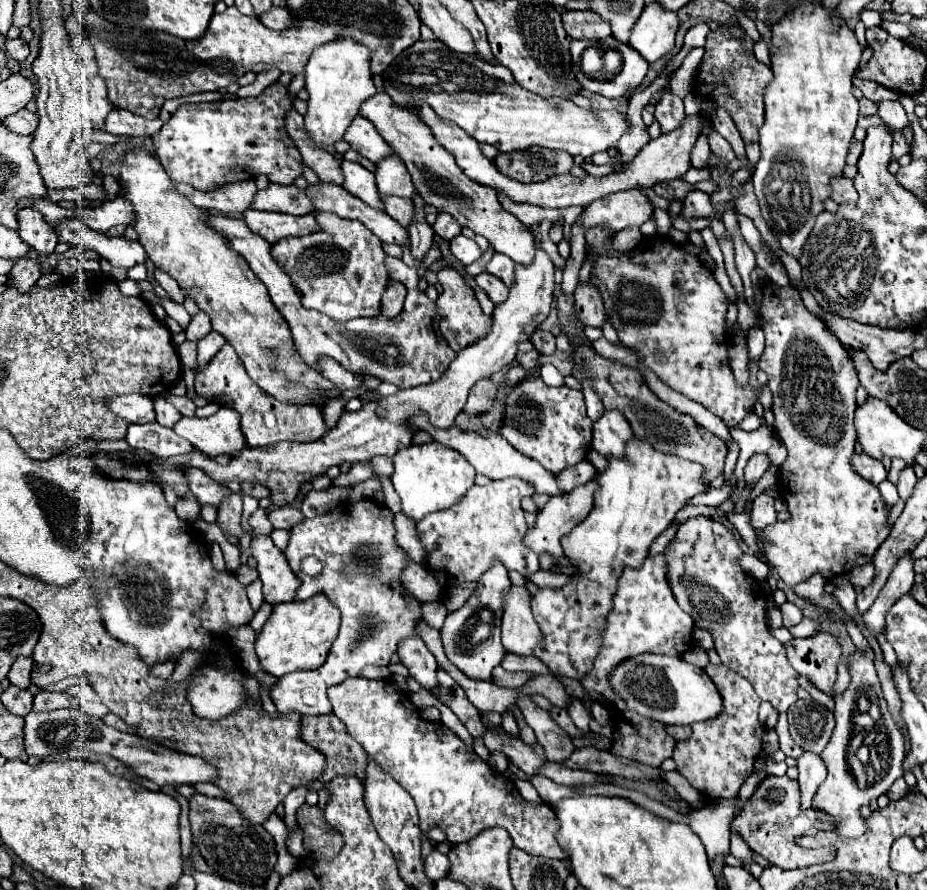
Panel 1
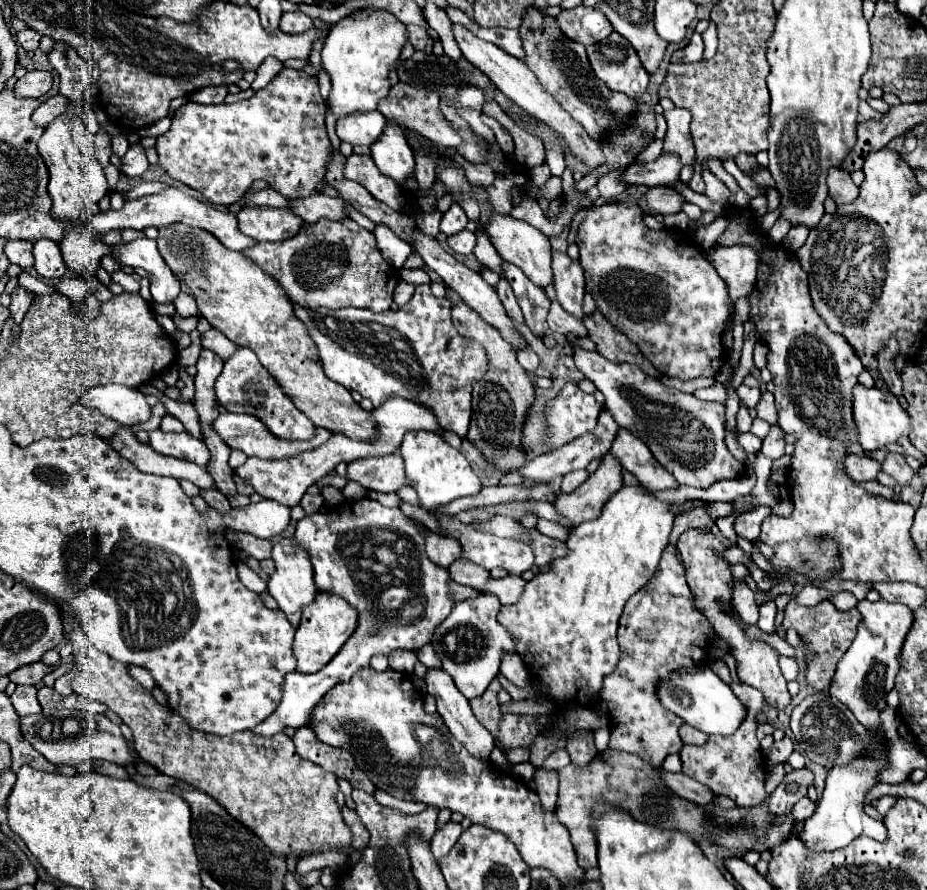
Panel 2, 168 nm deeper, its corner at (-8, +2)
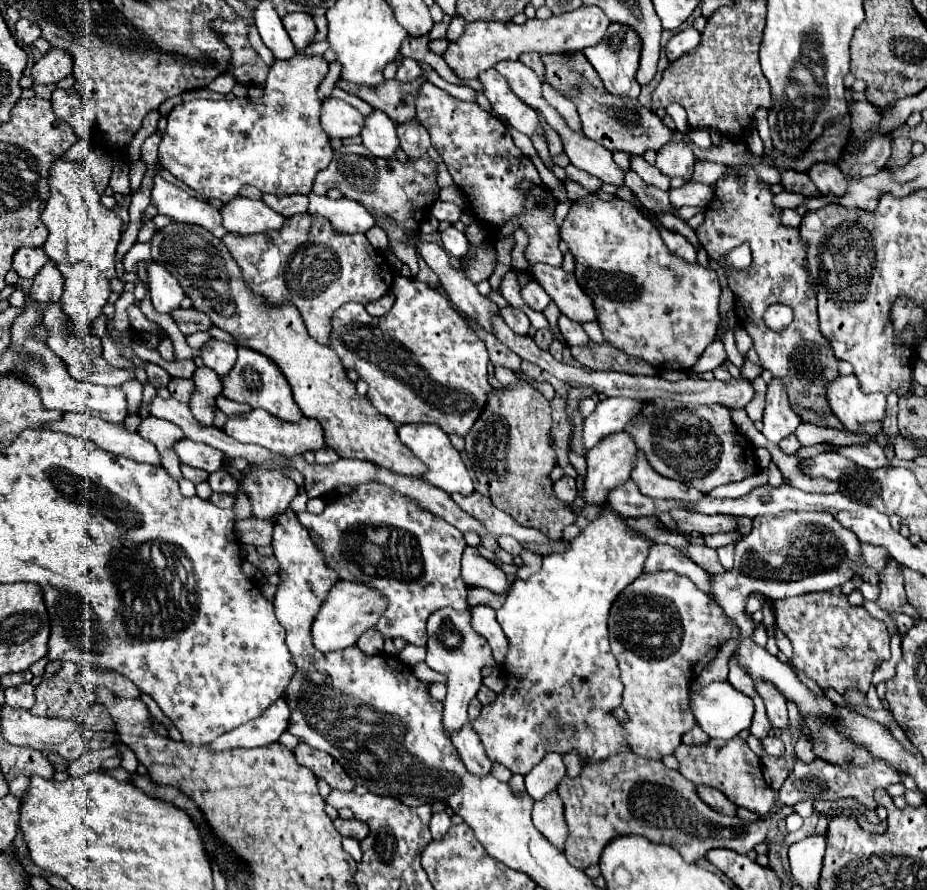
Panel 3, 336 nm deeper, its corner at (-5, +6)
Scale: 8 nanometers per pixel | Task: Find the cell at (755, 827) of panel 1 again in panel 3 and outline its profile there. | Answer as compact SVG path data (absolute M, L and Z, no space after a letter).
M814 759L808 765L802 763L802 761L796 761L794 769L790 771L788 779L784 781L784 785L778 791L778 799L784 805L796 805L798 801L802 801L806 797L812 797L812 799L818 799L818 801L830 801L830 799L840 799L840 797L856 797L868 809L874 809L876 803L874 803L872 795L876 791L876 785L888 787L888 785L898 783L898 781L900 781L900 775L894 769L886 767L884 763L872 763L872 765L864 765L864 767L842 769L842 767L836 767L836 765L822 761L822 759Z

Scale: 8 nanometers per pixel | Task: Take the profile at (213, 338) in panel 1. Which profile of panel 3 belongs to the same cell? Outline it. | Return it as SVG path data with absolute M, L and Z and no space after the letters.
M198 367L192 381L194 391L190 395L190 411L198 423L214 425L216 397L222 394L223 390L220 375L216 375L210 367Z

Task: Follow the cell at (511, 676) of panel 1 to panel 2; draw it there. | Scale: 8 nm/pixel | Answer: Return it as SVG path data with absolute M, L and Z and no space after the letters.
M495 678L481 697L475 697L475 699L469 701L471 709L473 709L473 715L477 717L477 721L485 729L489 729L495 735L495 739L497 739L497 733L499 733L499 727L497 727L499 725L499 715L502 715L497 700L497 691L499 689L501 689L501 685Z

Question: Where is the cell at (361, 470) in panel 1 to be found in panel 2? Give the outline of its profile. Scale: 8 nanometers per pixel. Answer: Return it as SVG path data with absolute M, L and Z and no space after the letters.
M325 475L325 477L321 477L321 479L315 483L315 487L319 487L319 489L323 489L325 485L331 485L331 487L343 489L343 487L345 487L345 479L339 477L339 475Z

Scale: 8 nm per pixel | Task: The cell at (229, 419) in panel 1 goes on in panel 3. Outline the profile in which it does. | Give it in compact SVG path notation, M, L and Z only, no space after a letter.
M254 409L244 415L228 417L222 431L240 443L254 443L254 445L260 445L260 447L276 453L276 455L284 455L284 457L294 457L294 455L302 455L306 451L318 451L324 447L324 433L316 419L302 417L300 423L284 423L284 421L272 417L264 409Z

